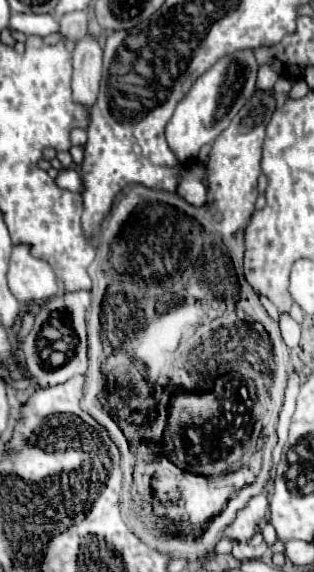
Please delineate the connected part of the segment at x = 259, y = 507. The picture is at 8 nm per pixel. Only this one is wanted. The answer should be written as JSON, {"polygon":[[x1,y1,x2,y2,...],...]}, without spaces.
{"polygon":[[265,495,253,497,249,505,243,511,239,511,237,519,225,529,225,535,237,541,249,541,255,535,265,513,267,513,267,497]]}

